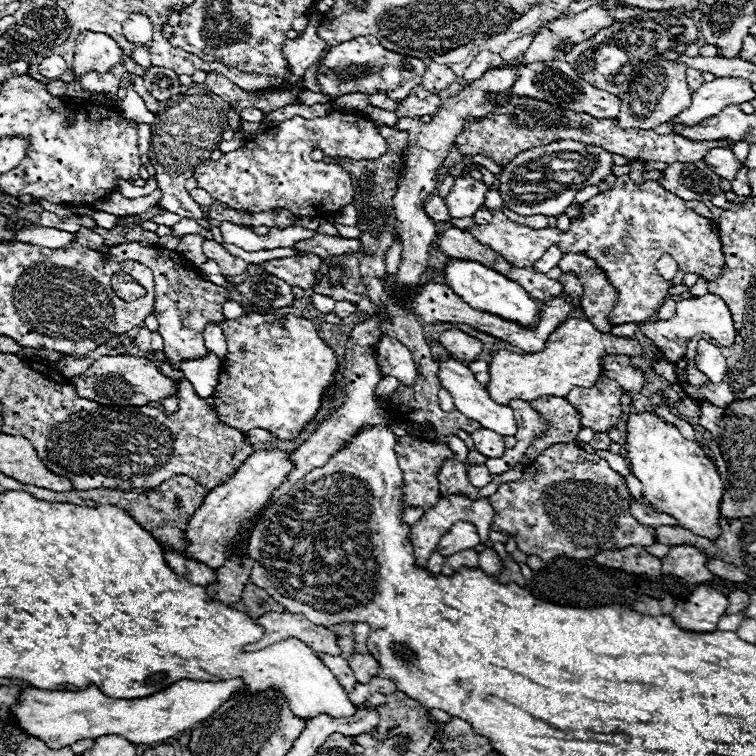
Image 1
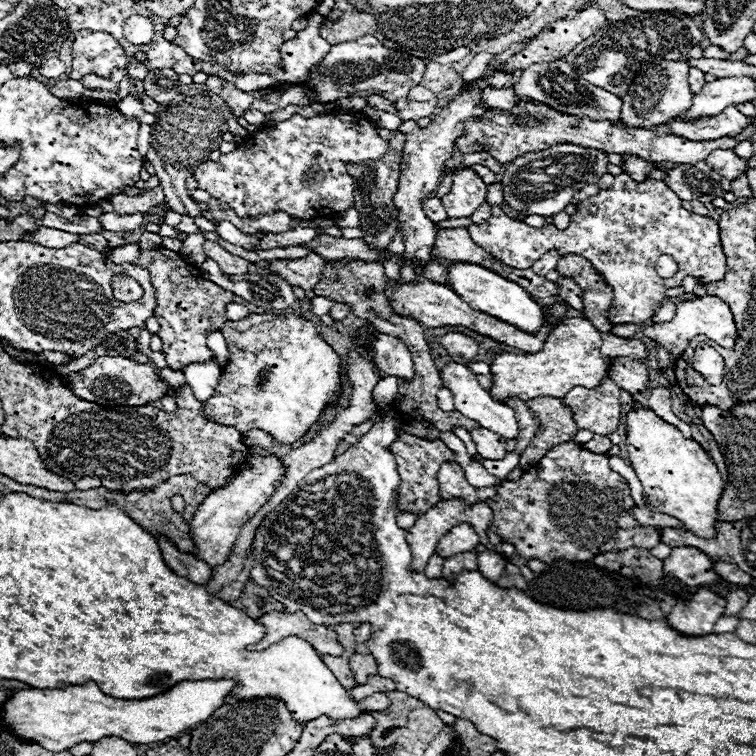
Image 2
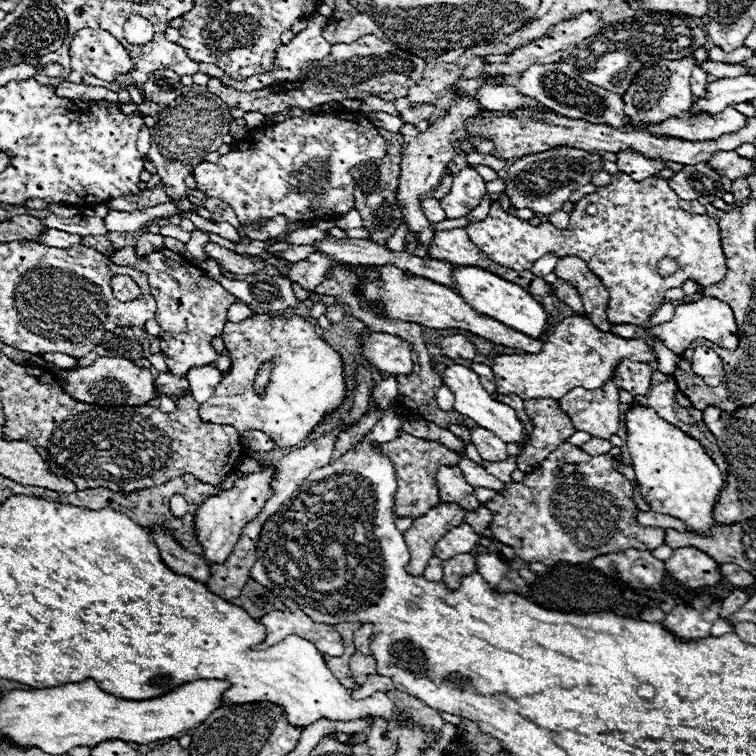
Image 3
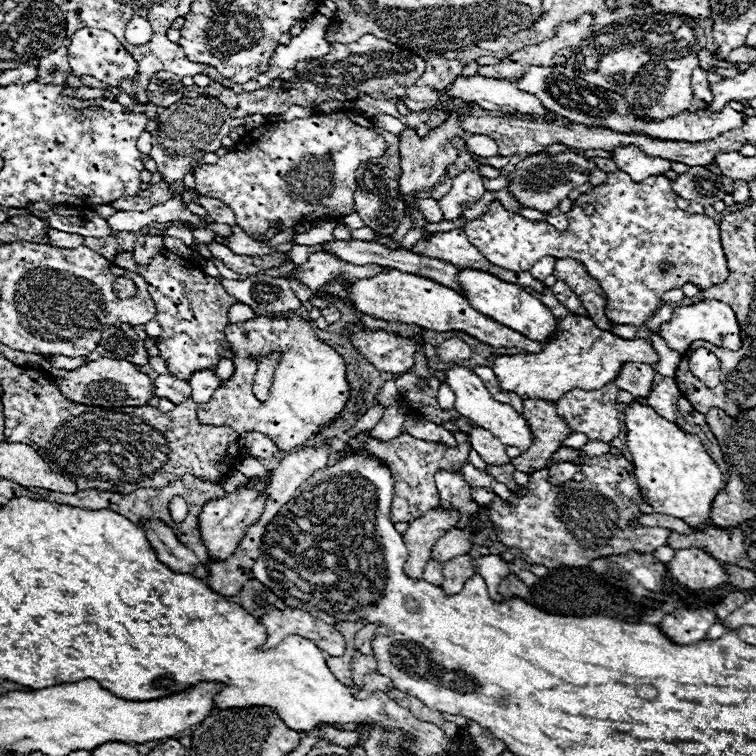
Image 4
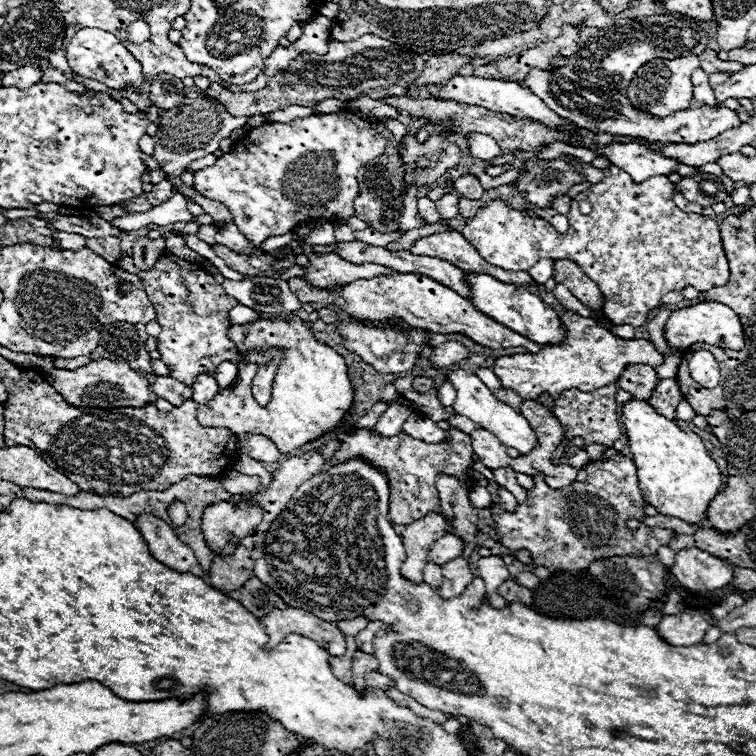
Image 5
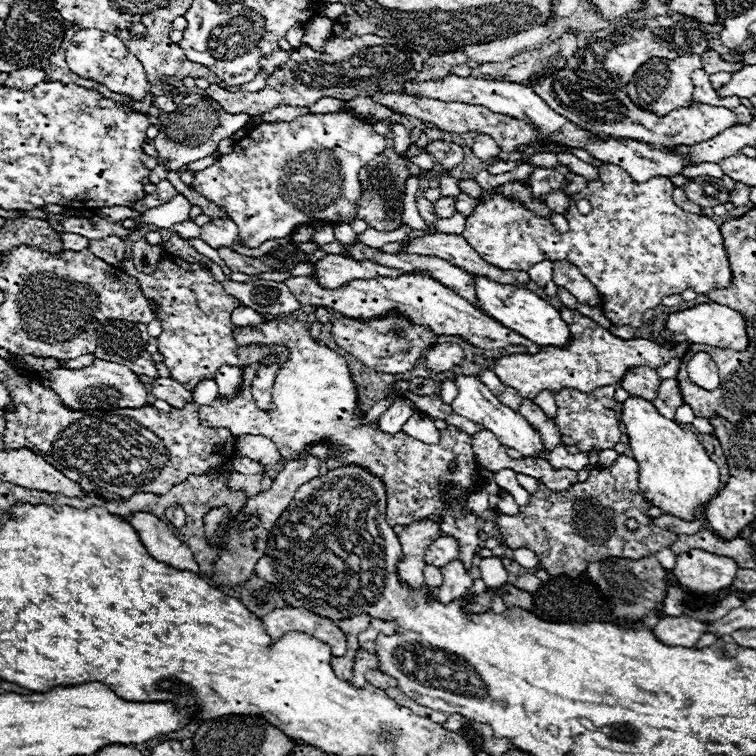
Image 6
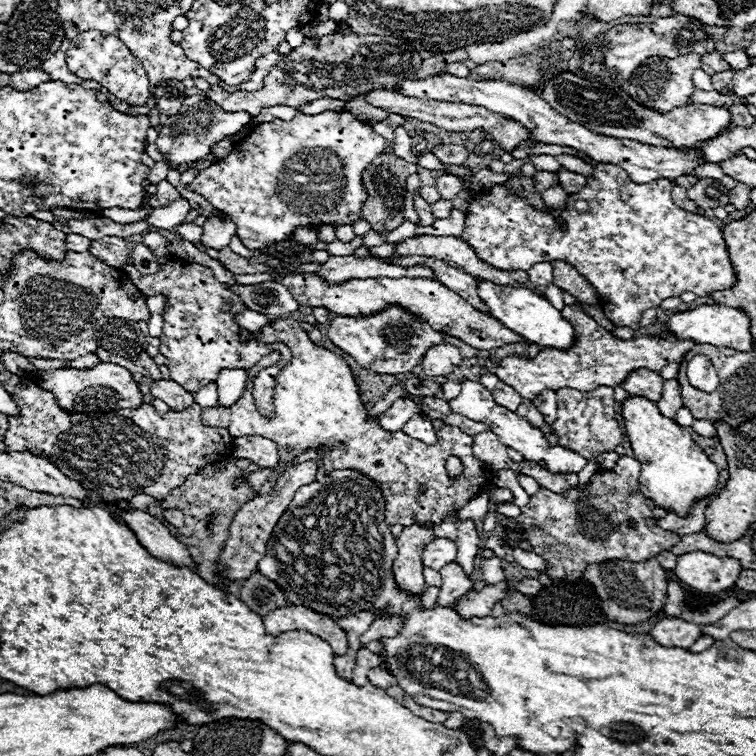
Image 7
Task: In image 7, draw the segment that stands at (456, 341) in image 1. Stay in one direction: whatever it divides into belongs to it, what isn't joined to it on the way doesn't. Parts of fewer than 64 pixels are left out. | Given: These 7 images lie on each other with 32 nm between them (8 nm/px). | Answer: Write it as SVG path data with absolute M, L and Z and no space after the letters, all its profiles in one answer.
M436 344L424 354L422 368L426 376L448 376L456 366L460 366L460 362L460 348L456 348L454 344Z

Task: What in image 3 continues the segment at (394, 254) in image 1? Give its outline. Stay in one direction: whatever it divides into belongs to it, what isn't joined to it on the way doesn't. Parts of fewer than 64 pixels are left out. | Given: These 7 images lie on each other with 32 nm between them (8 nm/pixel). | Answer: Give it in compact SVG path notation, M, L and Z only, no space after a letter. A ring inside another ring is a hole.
M400 226L400 228L396 230L396 234L393 234L390 240L388 240L387 248L392 250L392 252L404 251L405 236L406 226ZM394 264L382 266L382 282L380 284L364 284L362 300L364 302L382 300L390 318L418 322L420 326L436 328L436 330L442 330L442 328L464 328L464 330L470 330L472 334L476 334L480 338L490 340L493 344L499 344L508 348L520 348L520 350L532 352L532 354L536 354L542 348L542 344L544 344L544 336L542 338L528 338L526 334L520 334L518 330L514 330L510 326L504 326L500 322L496 322L494 318L488 318L486 314L480 314L480 312L472 310L462 300L462 296L456 294L452 288L436 284L436 282L420 278L420 276L406 278L404 272L398 266L394 266Z

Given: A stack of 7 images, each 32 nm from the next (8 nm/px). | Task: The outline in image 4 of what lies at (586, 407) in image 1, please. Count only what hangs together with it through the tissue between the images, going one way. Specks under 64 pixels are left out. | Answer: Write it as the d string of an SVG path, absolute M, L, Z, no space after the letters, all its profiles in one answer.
M614 384L602 386L600 390L570 390L564 394L564 398L556 400L558 414L566 418L566 422L572 426L572 432L584 432L590 440L604 440L612 442L612 438L620 432L620 420L618 420L618 388Z

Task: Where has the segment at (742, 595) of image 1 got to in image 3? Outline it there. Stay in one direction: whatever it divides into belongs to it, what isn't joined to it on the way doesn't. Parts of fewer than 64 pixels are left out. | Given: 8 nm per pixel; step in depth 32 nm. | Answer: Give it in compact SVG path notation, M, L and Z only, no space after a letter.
M742 590L730 592L722 601L720 617L728 618L736 610L740 610L740 606L744 606L744 602L748 602L748 594L744 594Z

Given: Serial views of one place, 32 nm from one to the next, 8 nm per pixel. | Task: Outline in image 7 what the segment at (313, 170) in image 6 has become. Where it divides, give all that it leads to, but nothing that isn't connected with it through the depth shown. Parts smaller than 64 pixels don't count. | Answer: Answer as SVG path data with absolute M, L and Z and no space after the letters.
M322 112L322 114L298 114L294 120L274 120L258 124L248 138L238 142L234 150L214 162L210 168L200 170L188 190L204 196L220 212L224 212L238 228L238 236L246 248L258 250L266 244L286 240L298 226L340 226L354 224L360 218L366 192L362 186L362 170L382 154L386 140L372 130L370 124L356 120L350 112Z

